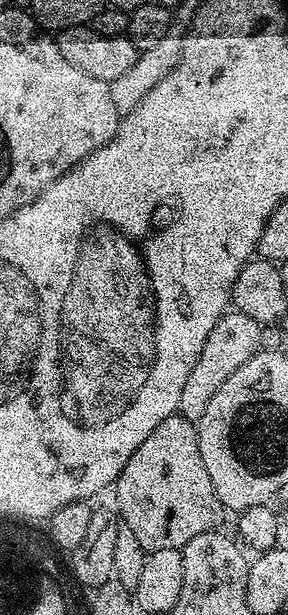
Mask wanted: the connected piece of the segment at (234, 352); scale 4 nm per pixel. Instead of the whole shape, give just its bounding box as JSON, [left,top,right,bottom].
[177,310,261,422]

